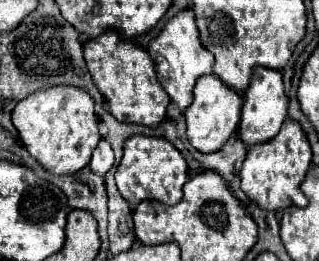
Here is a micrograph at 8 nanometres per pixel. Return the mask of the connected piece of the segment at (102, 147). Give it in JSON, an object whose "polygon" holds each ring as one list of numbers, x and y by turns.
{"polygon":[[102,139,98,143,98,147,94,149,92,153,92,161,90,161,90,169,98,175,106,175,106,171,110,171,114,165,114,153,112,153,112,147,108,145,106,139]]}

